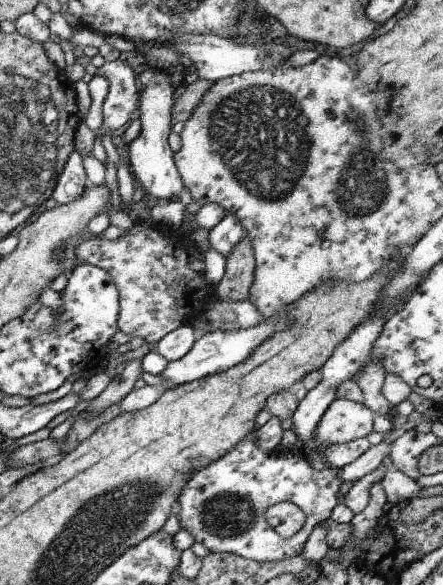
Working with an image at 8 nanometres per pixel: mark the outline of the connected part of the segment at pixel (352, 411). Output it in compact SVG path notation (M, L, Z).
M334 399L320 416L313 437L304 446L321 449L364 437L373 431L373 416L373 411L363 403Z

